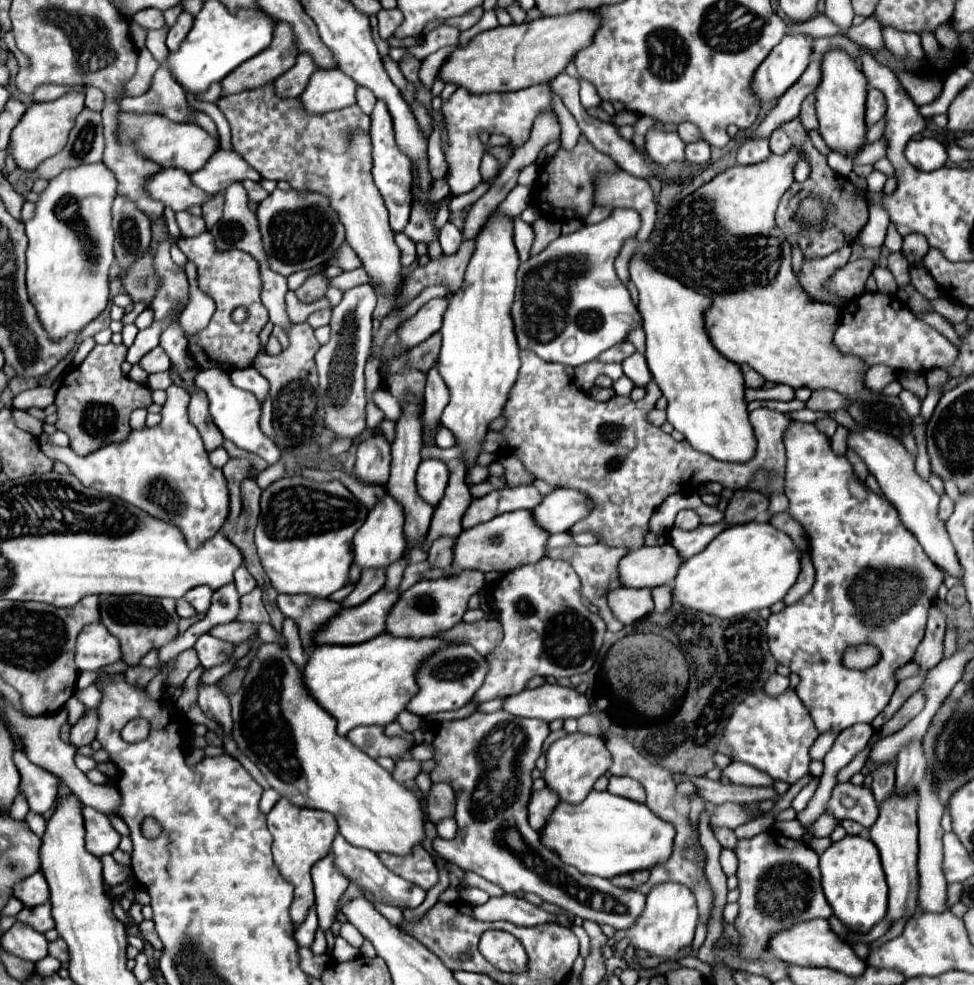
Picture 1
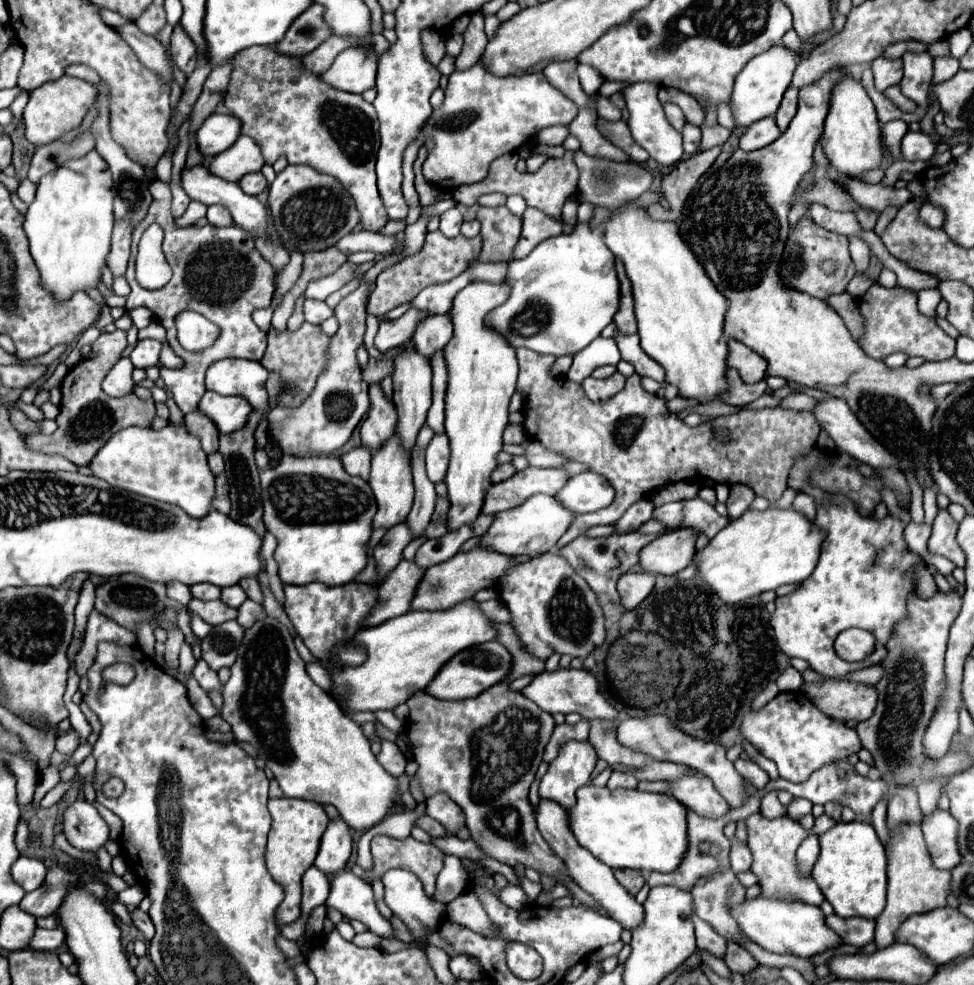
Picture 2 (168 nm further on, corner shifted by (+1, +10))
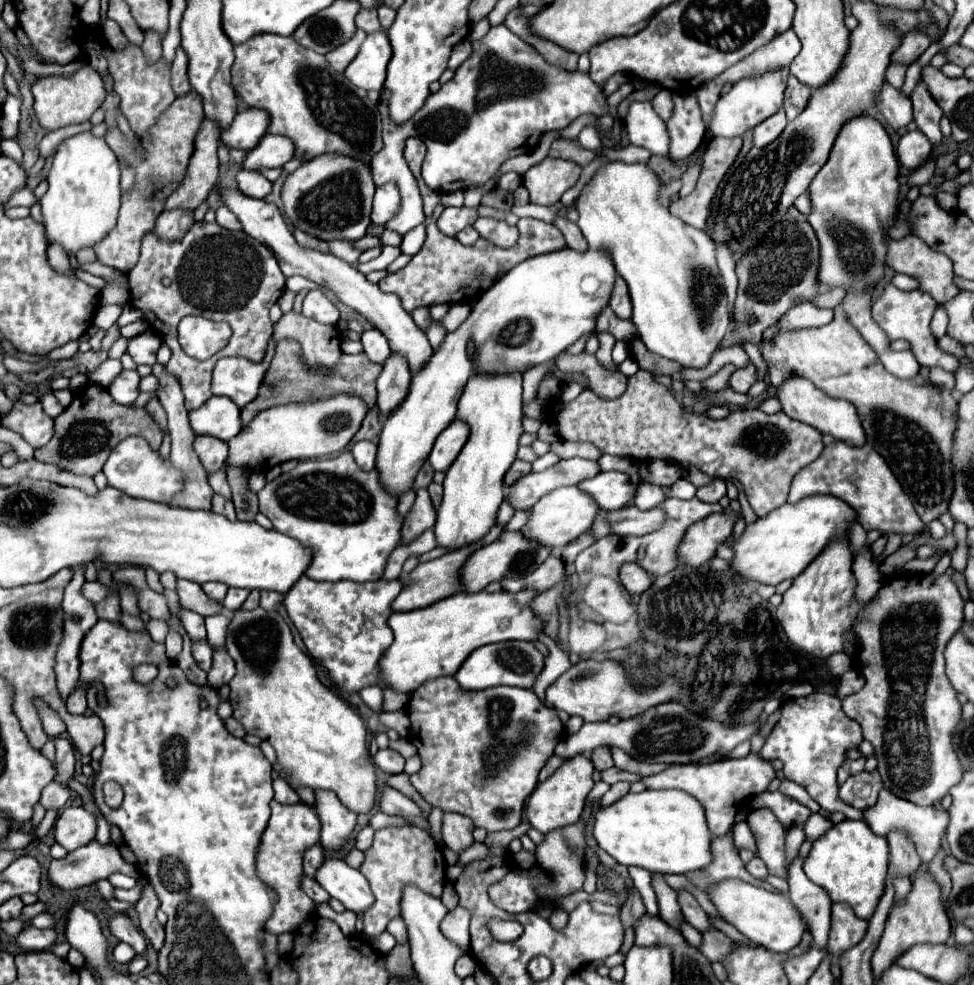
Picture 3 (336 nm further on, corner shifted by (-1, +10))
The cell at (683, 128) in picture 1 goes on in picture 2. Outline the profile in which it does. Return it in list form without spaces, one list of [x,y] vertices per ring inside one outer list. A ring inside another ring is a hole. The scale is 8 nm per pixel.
[[[664,102],[662,106],[664,106],[664,112],[666,112],[668,122],[670,122],[676,130],[680,130],[680,128],[682,128],[682,124],[686,122],[686,118],[684,118],[684,114],[682,114],[680,106],[676,106],[676,104],[672,104],[672,102]]]

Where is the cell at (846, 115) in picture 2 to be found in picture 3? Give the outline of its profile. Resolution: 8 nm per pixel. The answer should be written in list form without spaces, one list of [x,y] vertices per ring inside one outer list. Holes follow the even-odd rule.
[[[854,116],[838,132],[830,160],[810,184],[812,214],[808,222],[820,240],[820,284],[874,288],[884,276],[886,228],[898,210],[898,158],[890,136],[874,116]]]

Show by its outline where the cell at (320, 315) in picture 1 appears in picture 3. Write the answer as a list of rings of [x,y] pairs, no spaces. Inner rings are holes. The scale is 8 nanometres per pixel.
[[[312,290],[304,298],[302,314],[308,318],[314,318],[322,324],[336,324],[338,322],[338,308],[324,296],[322,290]]]

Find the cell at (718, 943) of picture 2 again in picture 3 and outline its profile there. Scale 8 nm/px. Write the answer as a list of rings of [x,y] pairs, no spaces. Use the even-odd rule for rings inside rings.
[[[680,890],[678,892],[678,902],[682,906],[682,912],[684,912],[684,918],[688,924],[692,924],[696,930],[700,932],[706,932],[706,928],[714,928],[710,918],[706,916],[706,912],[700,908],[700,904],[696,902],[696,898],[686,892],[686,890]]]

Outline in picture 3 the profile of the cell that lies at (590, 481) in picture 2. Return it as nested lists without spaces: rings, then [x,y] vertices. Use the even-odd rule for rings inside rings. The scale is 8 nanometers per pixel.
[[[600,472],[586,482],[580,482],[578,488],[592,496],[598,508],[606,512],[626,506],[636,494],[636,486],[632,486],[628,476],[622,472]]]

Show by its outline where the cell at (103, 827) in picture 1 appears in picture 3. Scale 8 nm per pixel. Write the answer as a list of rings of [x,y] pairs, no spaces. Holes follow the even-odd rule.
[[[82,806],[64,808],[54,824],[54,840],[68,852],[90,844],[96,838],[96,816]]]

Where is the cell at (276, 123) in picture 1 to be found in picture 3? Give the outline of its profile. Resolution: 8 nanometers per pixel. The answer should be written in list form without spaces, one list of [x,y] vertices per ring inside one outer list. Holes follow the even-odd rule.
[[[256,36],[246,44],[234,46],[236,60],[232,66],[232,86],[236,96],[248,108],[266,110],[270,116],[268,134],[280,134],[294,142],[294,158],[316,158],[322,154],[350,156],[364,164],[372,164],[372,158],[382,150],[382,114],[378,106],[370,102],[366,90],[354,86],[344,74],[332,70],[322,54],[306,50],[292,40],[292,36]]]

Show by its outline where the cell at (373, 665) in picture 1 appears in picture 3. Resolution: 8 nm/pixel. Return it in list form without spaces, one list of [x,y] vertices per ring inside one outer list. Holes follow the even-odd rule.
[[[506,590],[498,594],[460,592],[426,608],[412,612],[392,612],[388,626],[394,632],[394,642],[378,662],[378,686],[402,694],[412,694],[426,680],[454,676],[462,662],[478,646],[504,640],[536,640],[536,634],[542,630],[542,622],[528,608],[528,602],[536,594],[538,592],[534,590],[524,590],[518,594]]]

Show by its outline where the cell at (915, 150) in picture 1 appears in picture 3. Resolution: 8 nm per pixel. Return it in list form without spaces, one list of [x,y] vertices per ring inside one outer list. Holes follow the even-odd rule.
[[[920,130],[906,132],[898,142],[896,154],[898,154],[898,160],[904,168],[916,170],[918,166],[922,166],[930,158],[932,144],[930,144],[930,140],[926,140],[926,136]]]

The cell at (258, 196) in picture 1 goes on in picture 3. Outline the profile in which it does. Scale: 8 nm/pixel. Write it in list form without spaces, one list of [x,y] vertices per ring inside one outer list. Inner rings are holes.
[[[240,170],[236,182],[238,182],[238,190],[250,198],[266,198],[272,190],[272,184],[260,172]]]

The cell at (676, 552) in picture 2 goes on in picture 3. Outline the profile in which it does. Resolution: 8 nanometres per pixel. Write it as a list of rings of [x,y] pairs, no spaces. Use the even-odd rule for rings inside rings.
[[[710,514],[708,518],[692,524],[678,546],[678,560],[692,568],[706,564],[714,556],[716,546],[732,534],[736,518],[736,514]]]

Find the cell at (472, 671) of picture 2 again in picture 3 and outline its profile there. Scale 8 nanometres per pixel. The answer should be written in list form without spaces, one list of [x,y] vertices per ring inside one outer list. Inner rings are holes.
[[[498,642],[498,644],[486,644],[482,648],[476,648],[468,660],[460,666],[460,670],[454,674],[456,682],[462,690],[486,690],[490,686],[520,686],[520,688],[532,688],[536,676],[542,672],[544,656],[534,648],[532,642]]]

